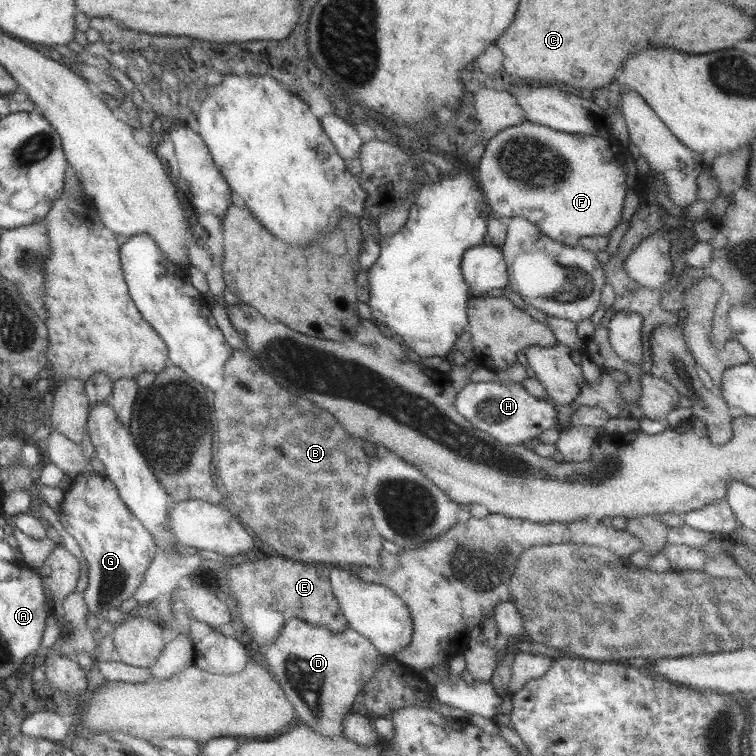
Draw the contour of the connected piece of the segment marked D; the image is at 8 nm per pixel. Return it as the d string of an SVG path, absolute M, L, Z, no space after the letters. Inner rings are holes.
M287 618L279 636L265 648L263 660L293 705L296 718L313 733L326 738L342 734L344 716L356 709L355 694L373 677L381 659L388 658L351 628L333 634L327 628L311 626L303 618Z

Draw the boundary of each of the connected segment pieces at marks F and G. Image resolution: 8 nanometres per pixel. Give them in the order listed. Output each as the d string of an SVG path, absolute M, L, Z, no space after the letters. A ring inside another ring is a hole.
M523 121L499 130L487 140L484 152L474 163L474 177L491 213L508 220L515 215L526 218L553 241L573 247L583 236L606 236L621 220L625 198L625 168L621 156L625 147L611 144L609 138L587 134L557 132L547 126Z
M83 469L71 478L57 513L63 536L77 542L87 561L88 583L81 592L87 612L99 621L107 620L106 611L119 608L141 584L147 566L158 551L156 541L127 510L105 474L93 469Z

